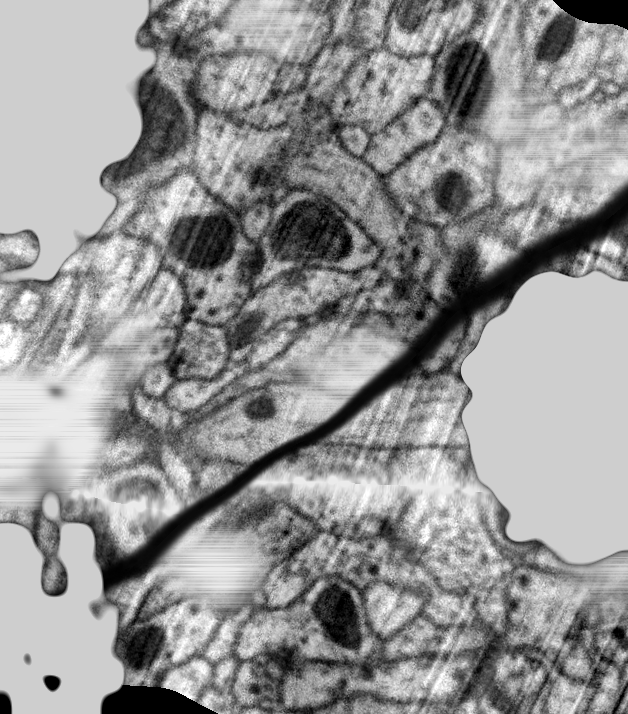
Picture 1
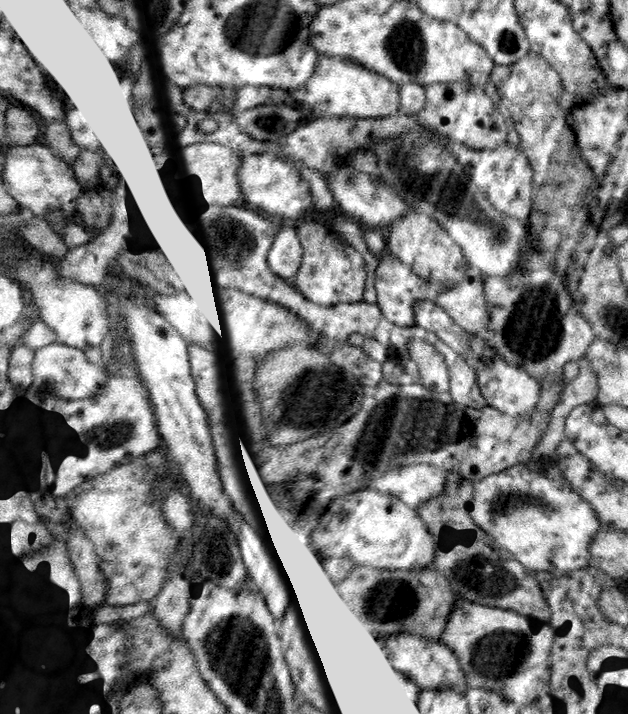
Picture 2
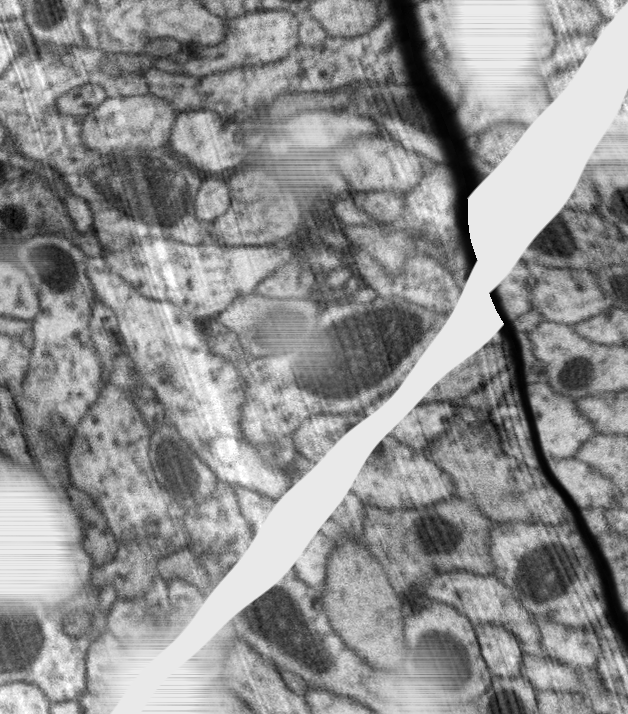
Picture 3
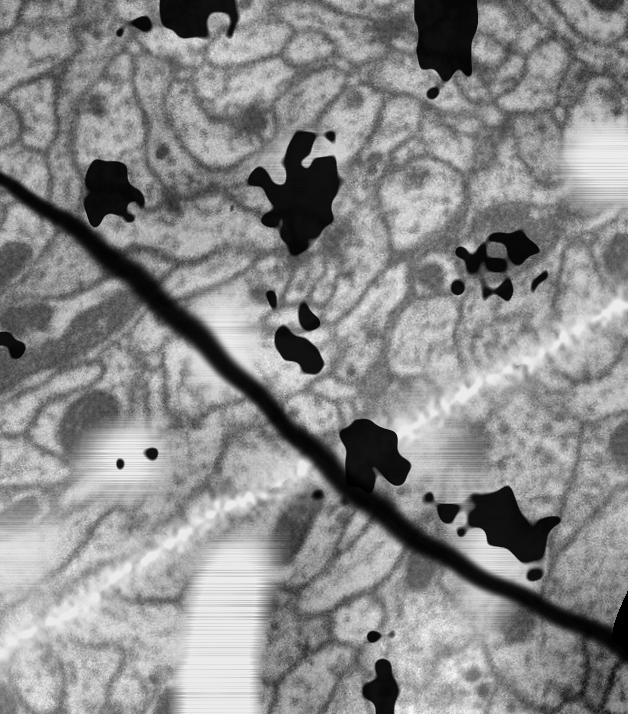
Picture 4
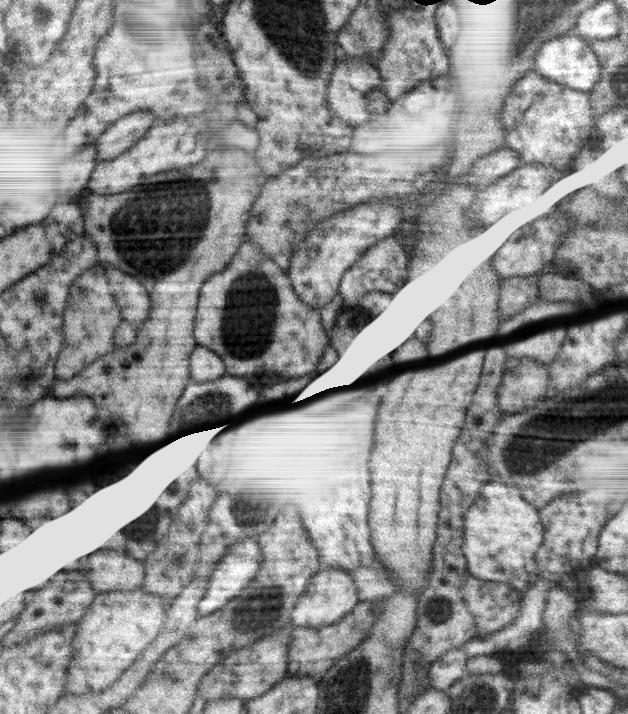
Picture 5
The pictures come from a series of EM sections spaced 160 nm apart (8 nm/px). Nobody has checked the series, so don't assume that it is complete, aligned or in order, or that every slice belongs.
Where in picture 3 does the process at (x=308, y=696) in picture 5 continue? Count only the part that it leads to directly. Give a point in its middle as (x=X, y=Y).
(x=487, y=599)

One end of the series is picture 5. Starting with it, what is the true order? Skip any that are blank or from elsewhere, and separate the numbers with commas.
5, 1, 2, 3, 4

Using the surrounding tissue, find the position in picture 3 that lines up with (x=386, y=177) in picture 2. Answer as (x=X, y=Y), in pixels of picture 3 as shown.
(x=297, y=99)

